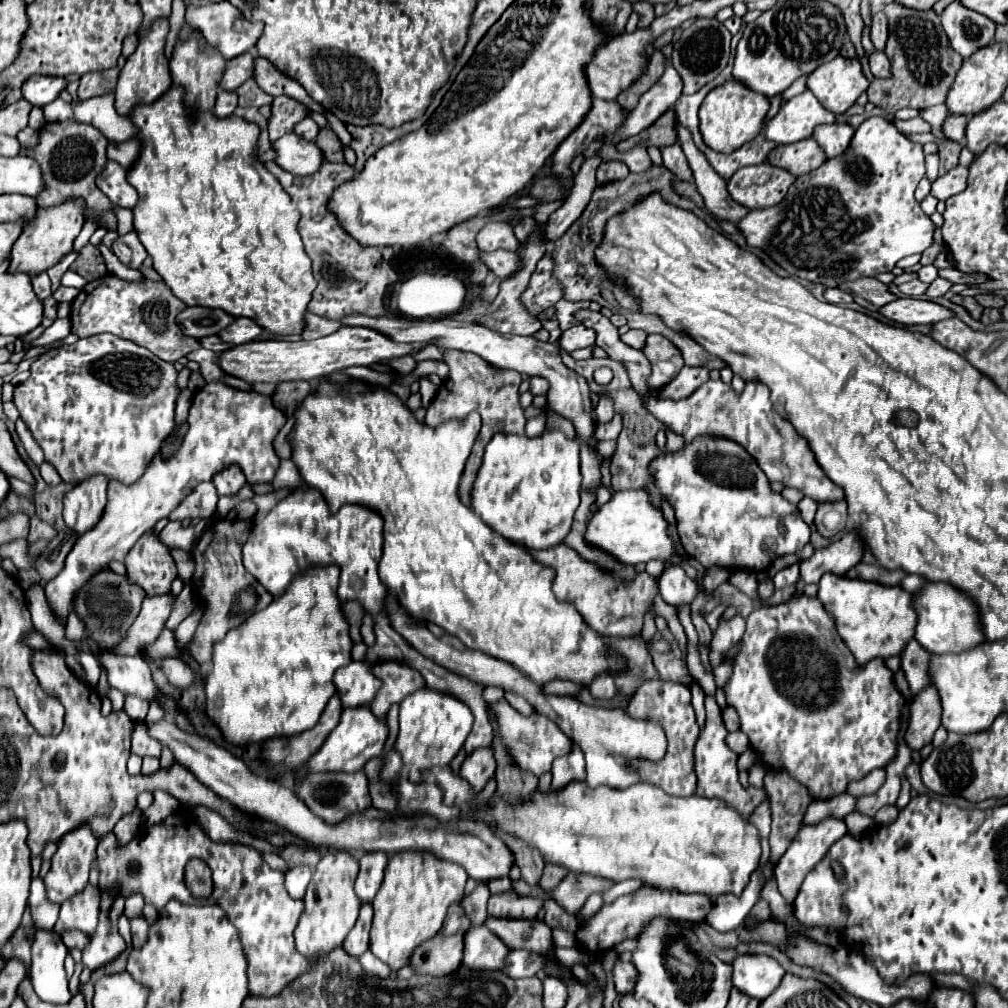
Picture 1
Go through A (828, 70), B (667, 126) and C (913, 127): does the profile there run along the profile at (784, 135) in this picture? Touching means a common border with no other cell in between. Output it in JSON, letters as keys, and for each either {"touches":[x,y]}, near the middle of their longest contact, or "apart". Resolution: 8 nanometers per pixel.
{"A":{"touches":[820,102]},"B":"apart","C":"apart"}

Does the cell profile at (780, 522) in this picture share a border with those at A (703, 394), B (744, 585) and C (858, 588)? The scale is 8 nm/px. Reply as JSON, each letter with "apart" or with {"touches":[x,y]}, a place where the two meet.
{"A":{"touches":[740,445]},"B":{"touches":[743,570]},"C":"apart"}

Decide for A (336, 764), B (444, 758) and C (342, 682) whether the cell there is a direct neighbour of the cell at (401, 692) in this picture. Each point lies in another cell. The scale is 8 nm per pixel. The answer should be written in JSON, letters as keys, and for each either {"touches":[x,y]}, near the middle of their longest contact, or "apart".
{"A":{"touches":[373,713]},"B":{"touches":[412,693]},"C":{"touches":[379,687]}}

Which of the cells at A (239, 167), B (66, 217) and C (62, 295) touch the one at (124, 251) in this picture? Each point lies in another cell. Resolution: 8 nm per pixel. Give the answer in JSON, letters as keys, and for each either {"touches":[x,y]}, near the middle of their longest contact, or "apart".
{"A":{"touches":[140,241]},"B":"apart","C":"apart"}

